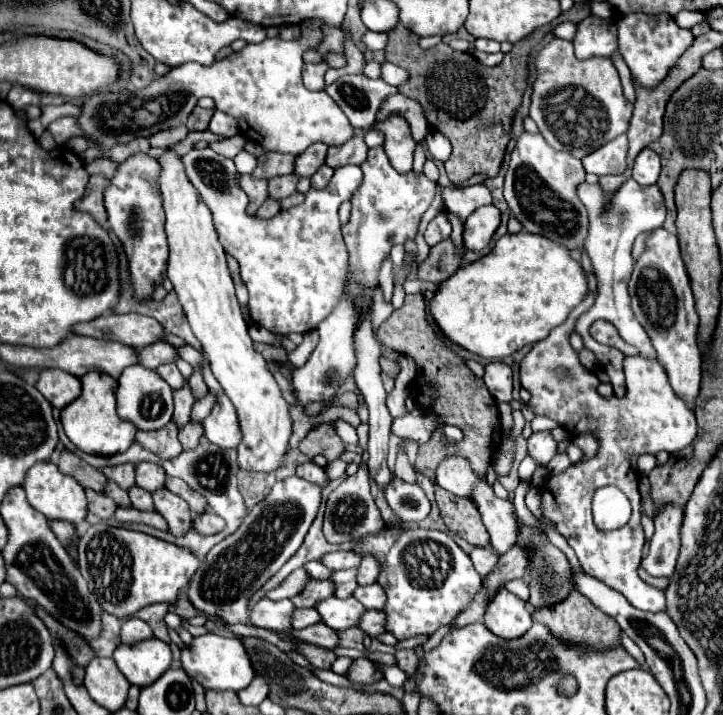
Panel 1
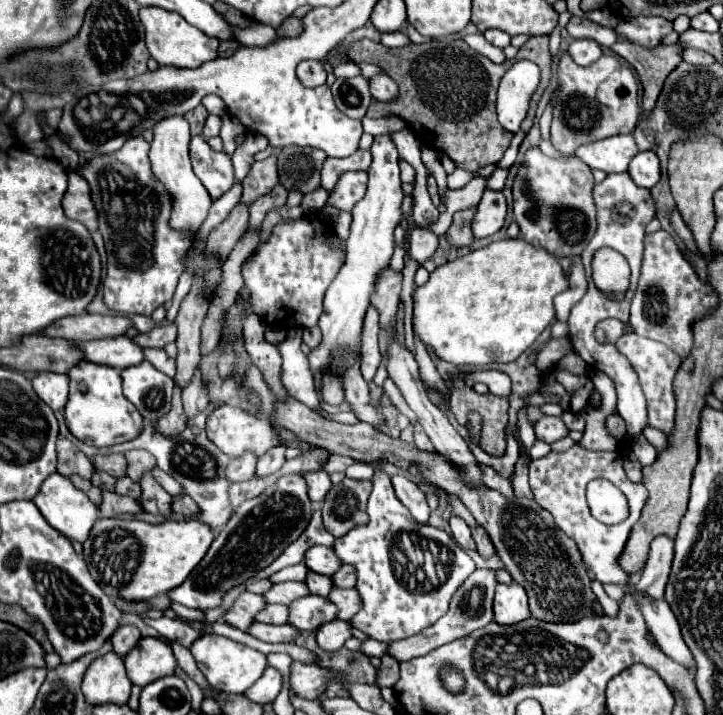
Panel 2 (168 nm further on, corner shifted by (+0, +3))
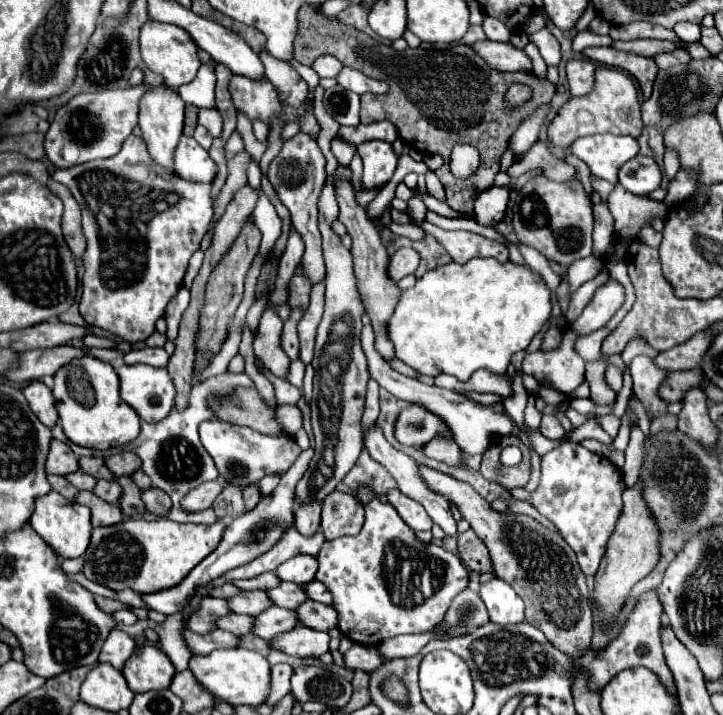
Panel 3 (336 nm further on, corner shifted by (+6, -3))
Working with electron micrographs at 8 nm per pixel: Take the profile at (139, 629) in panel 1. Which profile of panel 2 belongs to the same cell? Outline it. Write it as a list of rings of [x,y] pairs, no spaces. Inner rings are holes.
[[[121,626],[113,632],[111,640],[113,640],[113,648],[115,648],[115,654],[123,656],[127,654],[141,638],[141,632],[137,626]]]

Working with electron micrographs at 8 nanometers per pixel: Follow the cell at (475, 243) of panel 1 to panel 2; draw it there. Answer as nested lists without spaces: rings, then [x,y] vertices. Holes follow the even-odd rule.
[[[485,190],[483,198],[477,206],[471,230],[475,238],[487,238],[495,232],[499,232],[499,228],[505,222],[505,214],[507,214],[507,202],[505,196],[501,192],[491,192]]]

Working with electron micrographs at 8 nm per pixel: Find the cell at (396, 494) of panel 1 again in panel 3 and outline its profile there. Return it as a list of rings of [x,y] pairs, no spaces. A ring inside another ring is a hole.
[[[397,488],[389,490],[385,494],[385,498],[397,510],[397,514],[405,520],[405,524],[411,526],[413,530],[431,530],[433,528],[433,520],[427,516],[425,508],[419,502],[415,502],[415,500],[407,498],[405,494],[401,494]]]

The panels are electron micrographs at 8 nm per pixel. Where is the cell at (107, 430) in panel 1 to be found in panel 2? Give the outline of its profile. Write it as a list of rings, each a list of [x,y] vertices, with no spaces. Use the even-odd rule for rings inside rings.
[[[79,362],[69,372],[71,392],[65,406],[65,422],[69,432],[87,444],[97,448],[115,446],[133,440],[143,430],[143,418],[137,408],[121,392],[121,376],[111,366],[99,366],[93,362]]]

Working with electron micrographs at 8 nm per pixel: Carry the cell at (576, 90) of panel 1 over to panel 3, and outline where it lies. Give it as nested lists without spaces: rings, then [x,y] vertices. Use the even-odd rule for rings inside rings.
[[[597,66],[595,70],[595,90],[587,96],[581,98],[571,98],[553,122],[549,124],[549,140],[555,146],[569,146],[581,136],[591,136],[591,134],[621,134],[621,136],[641,136],[643,124],[641,124],[641,110],[639,110],[639,98],[637,98],[637,88],[633,80],[609,66]]]

